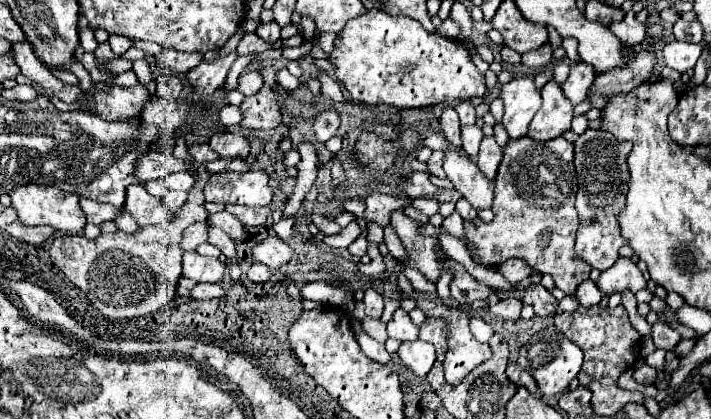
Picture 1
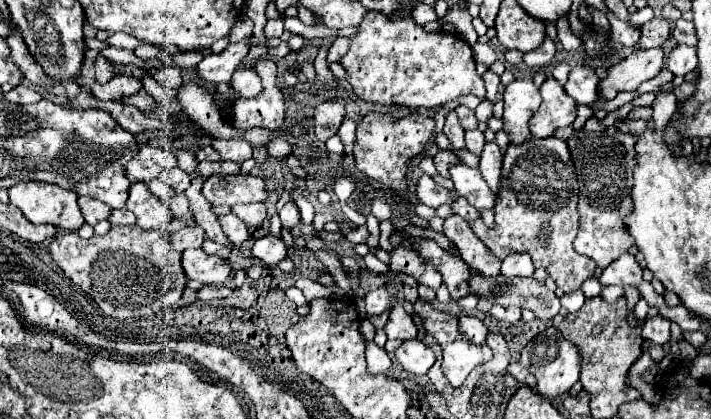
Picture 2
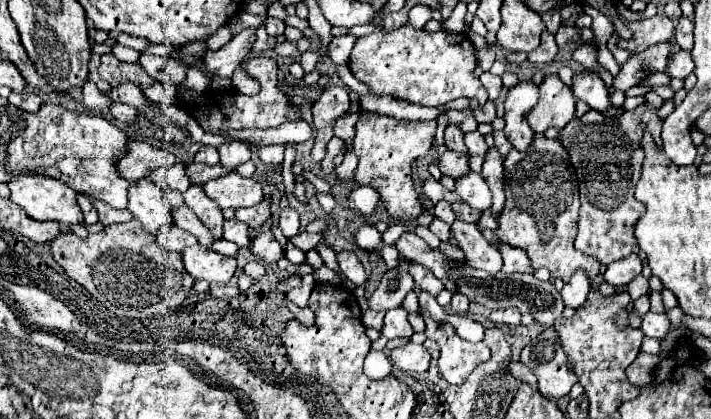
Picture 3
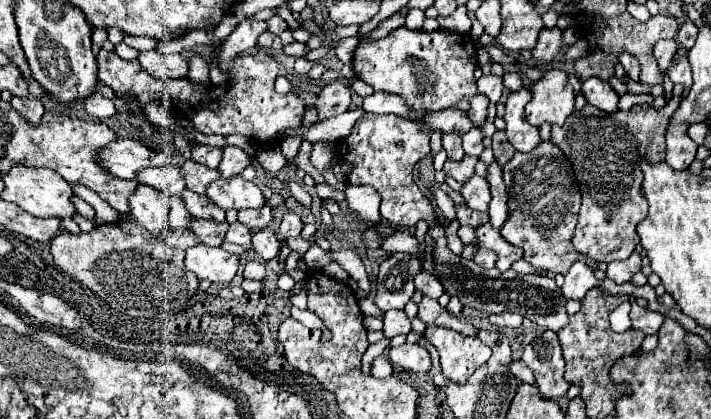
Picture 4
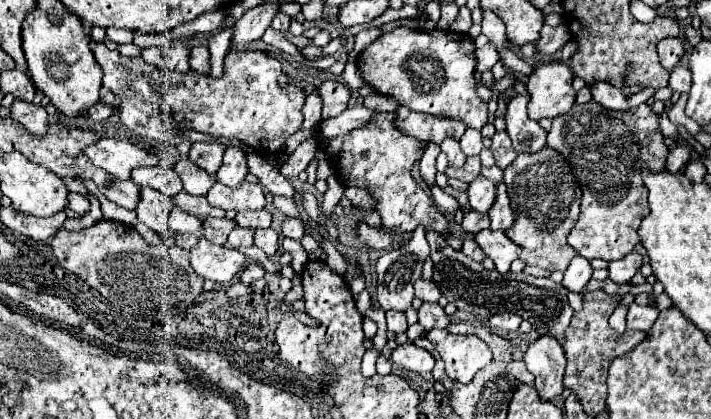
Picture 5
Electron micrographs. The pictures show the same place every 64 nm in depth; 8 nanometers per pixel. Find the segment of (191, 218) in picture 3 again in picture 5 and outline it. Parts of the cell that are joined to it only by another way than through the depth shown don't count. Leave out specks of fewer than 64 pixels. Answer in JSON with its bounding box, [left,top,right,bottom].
[202,218,236,244]

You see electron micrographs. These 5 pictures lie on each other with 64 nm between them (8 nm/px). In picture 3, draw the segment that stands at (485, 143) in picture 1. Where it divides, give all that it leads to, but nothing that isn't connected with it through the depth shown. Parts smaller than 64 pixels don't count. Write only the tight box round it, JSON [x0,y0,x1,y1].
[482,146,504,216]

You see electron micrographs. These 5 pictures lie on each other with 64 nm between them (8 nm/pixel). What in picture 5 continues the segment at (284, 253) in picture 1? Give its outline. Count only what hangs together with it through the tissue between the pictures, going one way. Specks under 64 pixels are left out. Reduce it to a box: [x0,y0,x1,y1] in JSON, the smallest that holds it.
[254,228,278,258]

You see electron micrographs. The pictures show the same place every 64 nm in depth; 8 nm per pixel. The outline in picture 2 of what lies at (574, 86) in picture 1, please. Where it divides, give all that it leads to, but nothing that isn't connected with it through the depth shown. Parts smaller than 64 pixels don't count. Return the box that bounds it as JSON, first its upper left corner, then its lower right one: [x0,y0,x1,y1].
[564,64,600,104]

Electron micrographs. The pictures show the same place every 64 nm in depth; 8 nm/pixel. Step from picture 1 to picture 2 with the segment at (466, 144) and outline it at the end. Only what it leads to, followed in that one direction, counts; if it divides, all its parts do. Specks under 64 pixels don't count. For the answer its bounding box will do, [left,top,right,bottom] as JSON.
[466,128,484,156]

